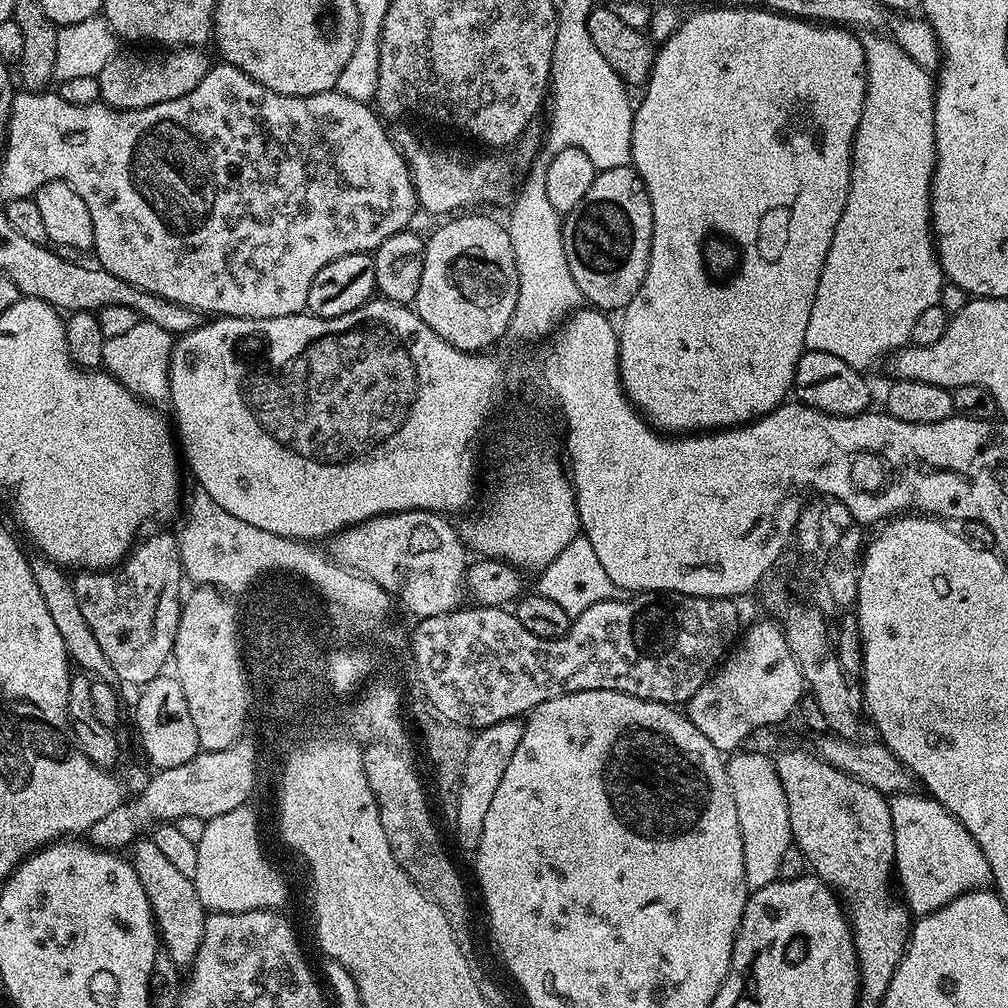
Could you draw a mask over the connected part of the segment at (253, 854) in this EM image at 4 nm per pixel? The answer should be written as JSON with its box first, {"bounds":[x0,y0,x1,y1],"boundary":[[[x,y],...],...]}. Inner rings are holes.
{"bounds":[195,805,284,912],"boundary":[[[249,805],[230,810],[226,814],[218,814],[213,820],[207,821],[200,832],[200,838],[195,841],[200,863],[200,879],[195,881],[196,893],[205,909],[212,912],[249,912],[252,909],[278,910],[278,902],[284,898],[284,890],[276,874],[264,864],[260,858],[258,846],[254,837],[260,833],[256,822],[255,809]]]}

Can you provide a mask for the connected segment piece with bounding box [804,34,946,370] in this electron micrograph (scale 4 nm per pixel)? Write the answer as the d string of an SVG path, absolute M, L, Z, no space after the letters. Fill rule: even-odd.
M868 34L862 40L864 61L866 62L866 94L862 106L862 118L852 143L852 181L846 198L846 206L842 210L842 218L838 218L838 226L834 230L834 242L830 242L830 250L826 254L826 262L822 266L822 278L818 278L818 290L814 294L814 306L810 310L810 322L806 322L806 338L804 347L809 352L825 352L834 354L834 358L842 358L850 366L868 370L875 360L887 357L911 341L914 321L930 306L940 303L942 286L946 283L944 271L940 268L940 259L936 256L936 246L932 239L932 175L936 165L936 147L934 146L934 98L936 84L929 69L918 66L902 46L898 46L884 34Z

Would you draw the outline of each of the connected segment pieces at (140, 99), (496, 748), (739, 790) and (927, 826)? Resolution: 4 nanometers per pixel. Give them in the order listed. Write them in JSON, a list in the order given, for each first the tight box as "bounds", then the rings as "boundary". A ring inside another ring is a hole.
[{"bounds":[97,46,210,111],"boundary":[[[194,46],[161,51],[162,54],[123,54],[112,57],[97,76],[101,101],[120,111],[144,109],[173,101],[188,94],[202,82],[210,67],[210,60]]]},{"bounds":[453,718,524,846],"boundary":[[[518,718],[502,720],[496,724],[489,723],[485,727],[482,732],[480,730],[475,733],[472,748],[468,753],[463,782],[466,790],[462,790],[462,804],[460,804],[460,828],[453,832],[460,844],[466,846],[474,846],[481,839],[482,827],[485,825],[486,813],[490,810],[491,799],[494,798],[502,774],[506,772],[507,763],[514,756],[524,733],[524,723]]]},{"bounds":[727,751,793,889],"boundary":[[[737,751],[727,757],[728,777],[734,790],[734,806],[738,806],[738,826],[742,830],[742,846],[744,847],[744,869],[749,889],[765,888],[780,879],[778,865],[782,853],[793,844],[790,830],[790,810],[786,806],[786,794],[782,790],[782,782],[776,773],[776,766],[771,755],[763,756],[760,752]]]},{"bounds":[888,790,990,917],"boundary":[[[912,790],[895,793],[889,799],[888,805],[890,818],[894,822],[894,850],[896,851],[894,872],[898,877],[898,884],[900,880],[901,886],[904,887],[903,899],[906,901],[909,913],[921,917],[927,916],[929,912],[944,904],[949,904],[955,896],[983,889],[989,883],[990,873],[986,854],[982,854],[970,830],[966,830],[966,826],[962,826],[962,822],[958,822],[954,814],[950,814],[931,796],[927,794],[915,796],[914,793],[915,791]]]}]

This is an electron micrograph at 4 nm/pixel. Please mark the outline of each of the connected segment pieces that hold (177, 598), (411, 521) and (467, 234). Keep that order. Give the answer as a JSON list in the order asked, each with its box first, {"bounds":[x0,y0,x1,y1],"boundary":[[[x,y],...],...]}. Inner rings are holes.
[{"bounds":[74,540,186,686],"boundary":[[[152,540],[142,544],[115,574],[80,574],[74,580],[79,609],[109,659],[115,679],[135,686],[149,684],[169,667],[182,607],[180,587],[186,584],[175,547],[163,548]]]},{"bounds":[327,508,470,617],"boundary":[[[417,508],[413,512],[386,512],[382,516],[371,516],[360,524],[343,528],[327,541],[327,551],[336,563],[378,582],[378,586],[382,586],[382,590],[386,590],[389,596],[399,603],[401,600],[414,617],[446,614],[459,609],[462,604],[460,599],[465,599],[464,575],[468,573],[470,563],[470,556],[464,553],[464,544],[459,534],[452,529],[448,520],[451,519],[439,512],[423,512]]]},{"bounds":[414,214,518,353],"boundary":[[[460,214],[455,218],[448,218],[443,221],[444,224],[431,237],[427,237],[424,245],[424,265],[422,266],[422,282],[418,286],[418,294],[414,301],[414,311],[422,318],[422,322],[426,322],[426,326],[430,326],[430,330],[434,330],[434,334],[438,334],[438,338],[442,338],[446,342],[450,342],[450,346],[454,346],[463,352],[483,353],[491,346],[495,340],[500,340],[505,335],[509,335],[512,327],[512,315],[514,314],[514,306],[518,302],[518,270],[514,262],[514,246],[510,246],[510,234],[507,227],[503,223],[500,224],[496,220],[491,220],[488,216],[468,216],[472,214]]]}]

